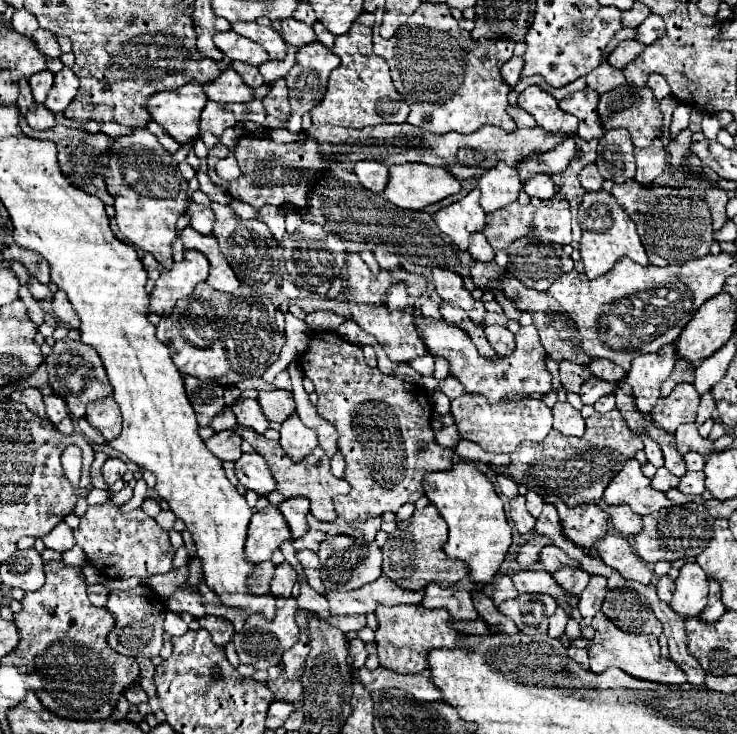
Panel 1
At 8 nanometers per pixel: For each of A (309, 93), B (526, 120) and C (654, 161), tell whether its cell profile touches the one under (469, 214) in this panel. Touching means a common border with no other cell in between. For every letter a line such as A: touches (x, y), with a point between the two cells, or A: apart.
A: apart
B: apart
C: apart

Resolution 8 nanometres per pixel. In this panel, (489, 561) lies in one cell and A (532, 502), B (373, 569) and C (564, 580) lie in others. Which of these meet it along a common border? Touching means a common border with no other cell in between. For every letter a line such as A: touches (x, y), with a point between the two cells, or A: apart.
A: apart
B: apart
C: apart

